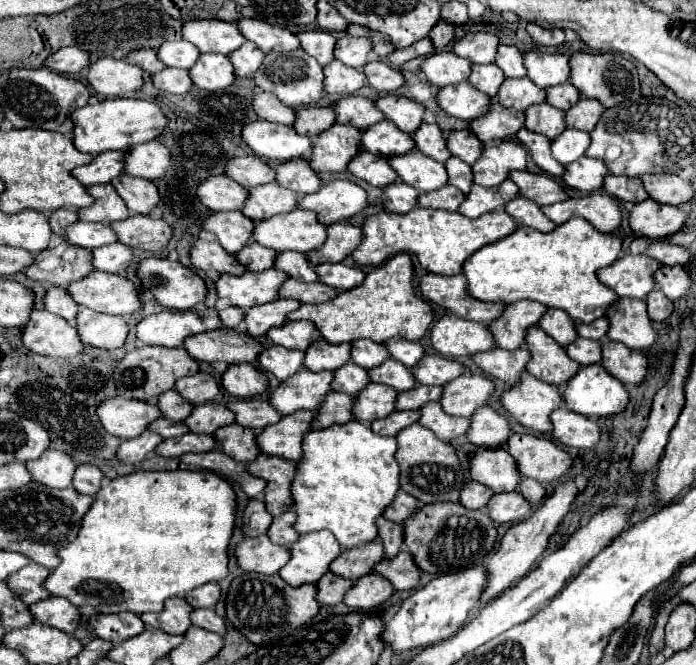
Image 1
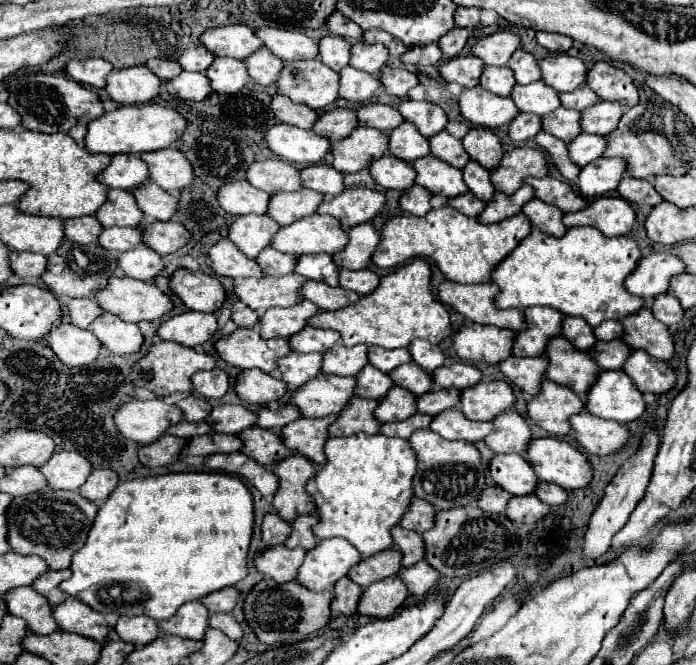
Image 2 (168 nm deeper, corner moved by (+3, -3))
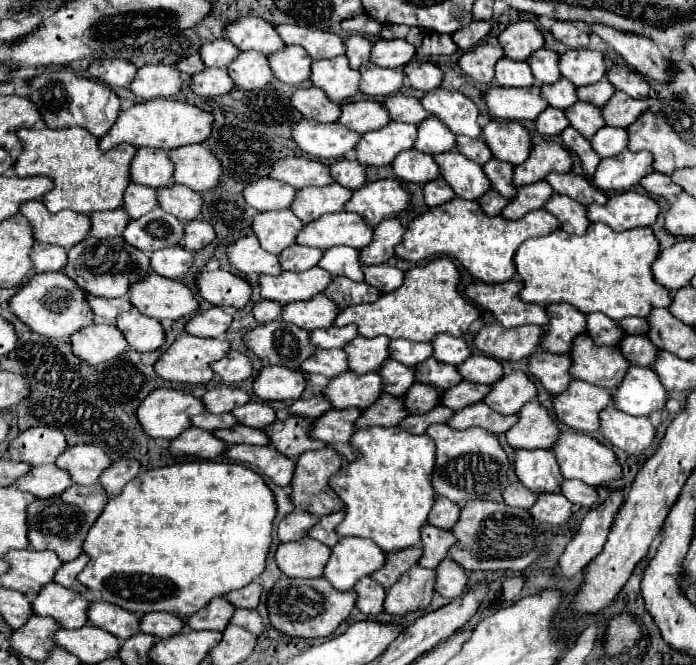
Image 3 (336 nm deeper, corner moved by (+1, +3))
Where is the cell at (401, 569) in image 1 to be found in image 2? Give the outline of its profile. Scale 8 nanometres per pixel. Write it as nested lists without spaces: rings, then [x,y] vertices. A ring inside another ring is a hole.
[[[426,560],[418,562],[412,568],[402,568],[400,578],[404,578],[404,582],[408,582],[412,594],[418,598],[440,590],[440,572],[434,570]]]

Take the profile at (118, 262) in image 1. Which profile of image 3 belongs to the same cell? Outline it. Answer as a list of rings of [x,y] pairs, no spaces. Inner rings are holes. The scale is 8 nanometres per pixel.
[[[178,246],[162,248],[150,254],[150,270],[170,280],[180,280],[188,272],[192,258],[194,254],[190,250],[184,250]]]

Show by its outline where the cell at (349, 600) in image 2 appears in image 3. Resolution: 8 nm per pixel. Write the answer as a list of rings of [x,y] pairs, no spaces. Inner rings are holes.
[[[362,578],[358,586],[354,586],[354,592],[358,594],[356,608],[364,614],[378,614],[382,612],[382,600],[384,600],[384,588],[374,582],[372,578]]]

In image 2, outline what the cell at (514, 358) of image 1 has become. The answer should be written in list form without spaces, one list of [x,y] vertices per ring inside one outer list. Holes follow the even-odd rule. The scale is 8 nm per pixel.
[[[512,356],[500,362],[500,370],[516,384],[524,394],[536,396],[540,392],[540,384],[544,380],[548,368],[548,356],[540,358],[518,358]]]

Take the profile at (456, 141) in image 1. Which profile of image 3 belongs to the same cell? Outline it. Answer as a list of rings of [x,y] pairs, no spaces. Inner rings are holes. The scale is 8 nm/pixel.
[[[492,120],[482,128],[482,138],[486,140],[492,156],[502,162],[518,166],[528,158],[530,132],[520,122]]]

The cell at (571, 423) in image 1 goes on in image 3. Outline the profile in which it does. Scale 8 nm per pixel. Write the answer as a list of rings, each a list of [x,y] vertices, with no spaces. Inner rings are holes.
[[[608,406],[600,412],[600,432],[612,446],[626,454],[640,454],[652,444],[656,428],[648,418],[630,416]]]

